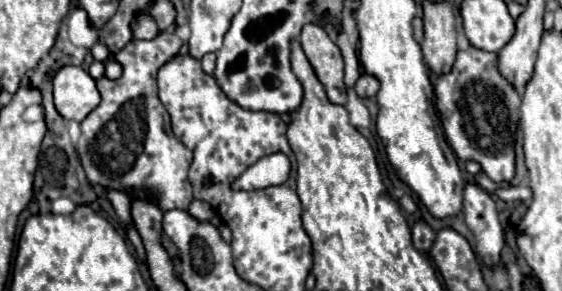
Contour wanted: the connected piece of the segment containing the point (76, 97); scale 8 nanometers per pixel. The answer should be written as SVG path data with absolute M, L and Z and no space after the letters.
M63 66L53 78L55 108L65 120L81 122L101 102L95 80L81 66Z

